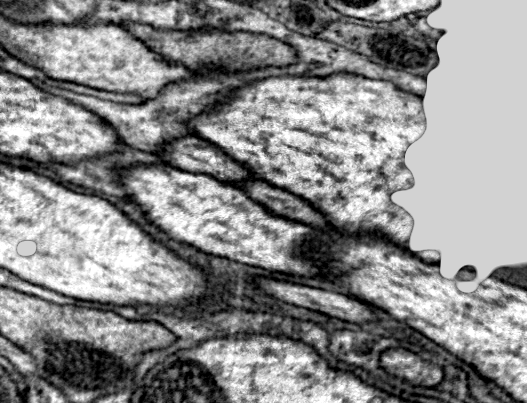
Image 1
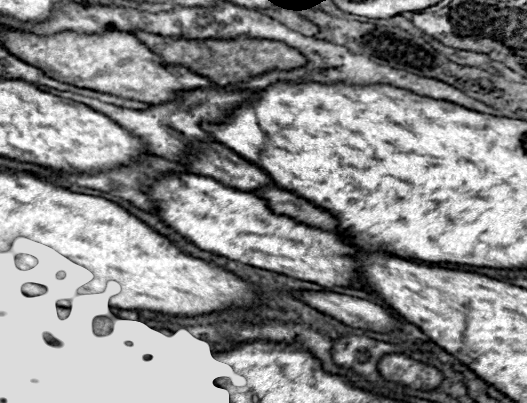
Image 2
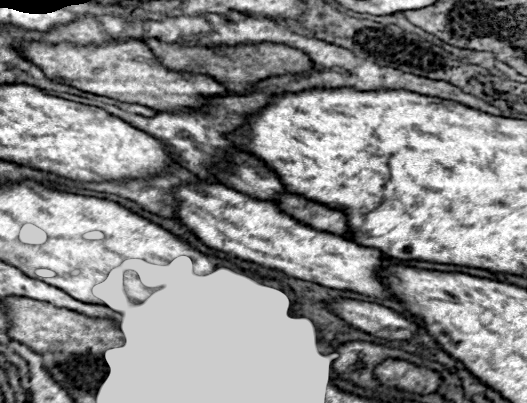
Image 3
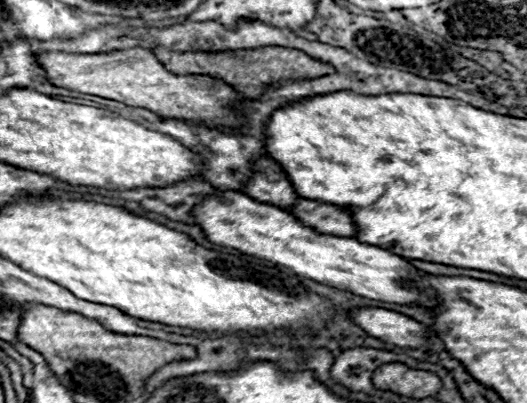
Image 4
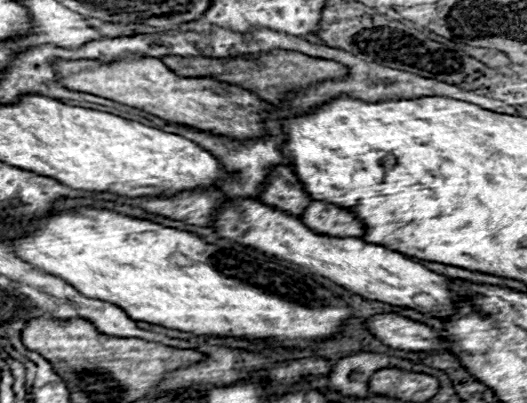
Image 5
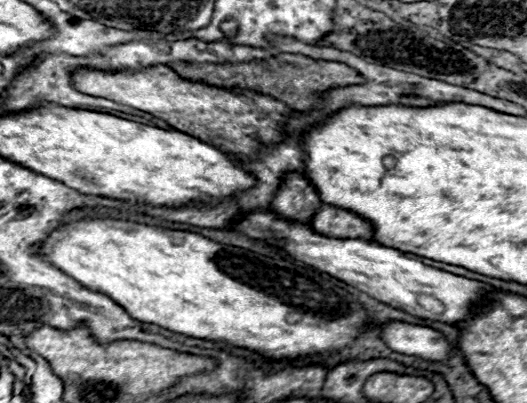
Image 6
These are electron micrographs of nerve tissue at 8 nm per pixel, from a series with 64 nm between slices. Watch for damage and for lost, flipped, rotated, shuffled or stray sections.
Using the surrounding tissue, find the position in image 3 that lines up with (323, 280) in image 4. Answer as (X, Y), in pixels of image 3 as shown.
(323, 280)

